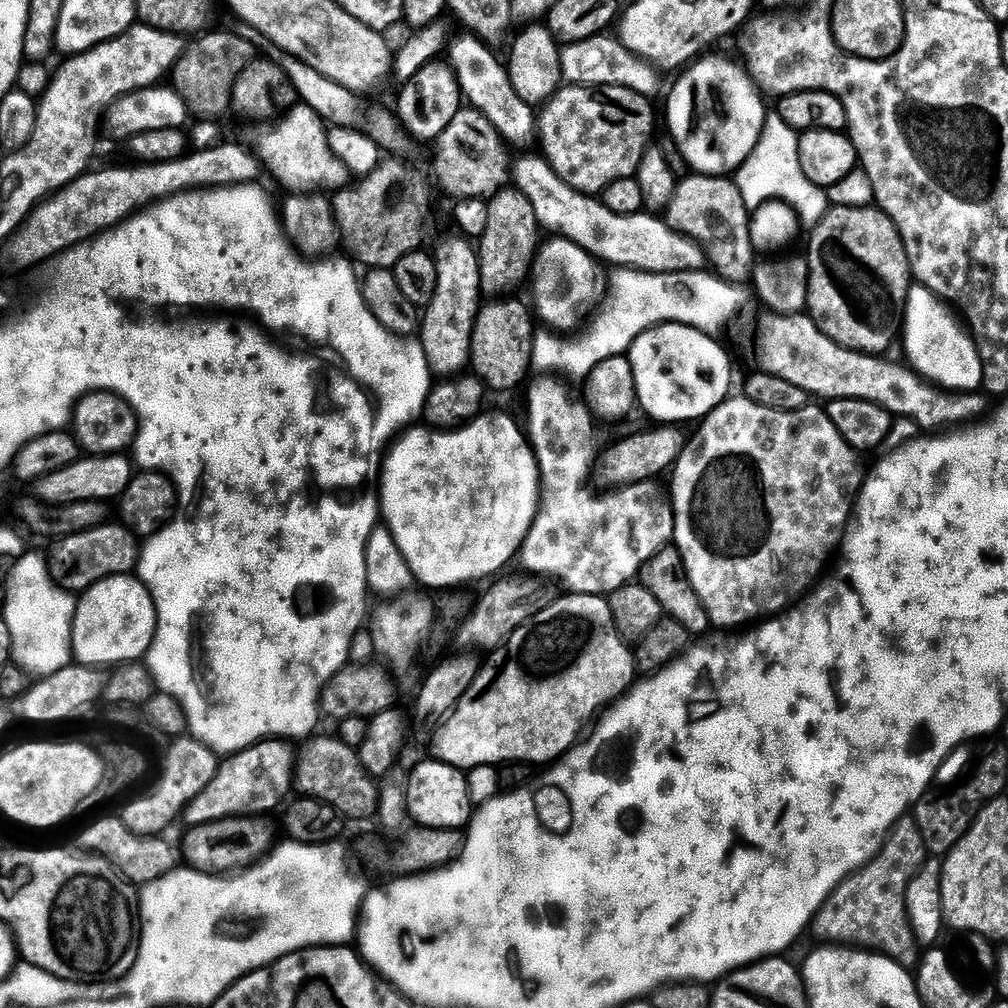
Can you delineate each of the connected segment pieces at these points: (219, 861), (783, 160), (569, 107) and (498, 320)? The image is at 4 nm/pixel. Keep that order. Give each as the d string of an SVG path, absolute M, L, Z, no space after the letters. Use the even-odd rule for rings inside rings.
M240 816L231 820L219 820L214 824L197 824L187 829L184 836L182 852L187 863L195 868L197 872L211 872L213 874L228 874L233 870L243 870L258 860L264 859L274 847L272 840L272 828L267 824L267 819Z
M779 114L773 115L765 123L764 133L760 135L760 141L756 148L746 158L746 162L740 165L734 173L734 179L746 206L750 210L759 210L769 202L783 202L793 209L796 216L808 226L815 226L820 223L828 211L830 203L827 195L816 185L806 178L806 174L800 165L800 136L796 129L786 124ZM772 144L778 146L778 152L768 148Z
M609 84L603 86L561 87L560 91L547 104L543 105L542 111L538 116L538 140L540 136L540 144L544 147L542 149L542 155L547 160L549 166L556 171L558 178L562 178L562 182L566 182L574 190L585 194L603 193L604 189L610 187L614 182L635 177L639 173L640 163L642 162L644 153L650 147L650 141L648 139L652 136L652 127L656 124L656 116L652 113L652 104L653 101L647 96L640 96L636 92L631 92L628 88L619 88L618 86L610 86Z
M508 298L493 299L496 300L493 304L485 303L476 315L472 331L471 367L475 375L496 392L508 392L529 379L528 370L533 367L532 345L538 340L536 328L532 325L533 313L528 313L527 306L520 300L504 299Z

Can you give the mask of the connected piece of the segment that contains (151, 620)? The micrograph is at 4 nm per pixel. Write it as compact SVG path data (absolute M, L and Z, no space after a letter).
M129 574L123 578L111 576L99 580L92 588L86 589L79 597L76 606L76 617L72 623L72 650L75 659L84 666L101 666L112 664L119 666L139 661L147 657L153 640L156 639L156 603L148 593L143 580Z

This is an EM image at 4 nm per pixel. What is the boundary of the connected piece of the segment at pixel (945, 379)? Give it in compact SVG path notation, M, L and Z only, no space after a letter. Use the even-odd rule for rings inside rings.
M909 287L902 321L902 344L904 340L904 352L909 360L907 363L923 379L941 389L955 393L975 392L984 382L984 362L976 348L975 339L965 331L961 321L956 321L948 311L949 305L935 296L929 288Z

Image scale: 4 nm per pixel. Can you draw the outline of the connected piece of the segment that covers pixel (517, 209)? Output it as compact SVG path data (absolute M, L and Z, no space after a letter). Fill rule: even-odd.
M505 186L491 197L486 204L488 225L478 240L481 266L504 266L502 270L481 270L480 283L485 293L502 294L502 286L511 289L515 280L529 279L536 263L537 251L542 244L542 229L534 214L530 198L515 186ZM494 256L504 256L504 260L486 260Z

